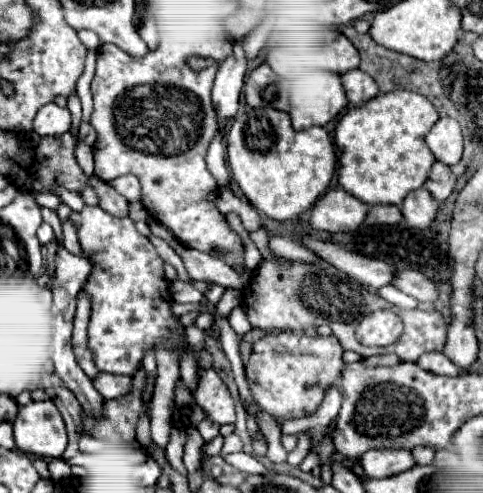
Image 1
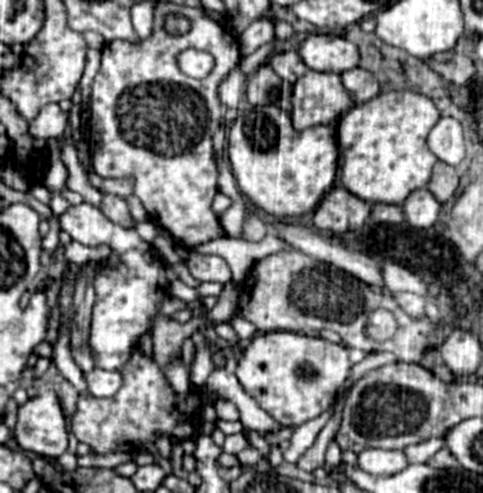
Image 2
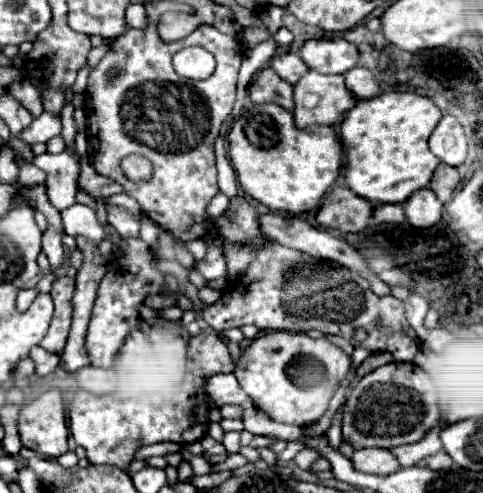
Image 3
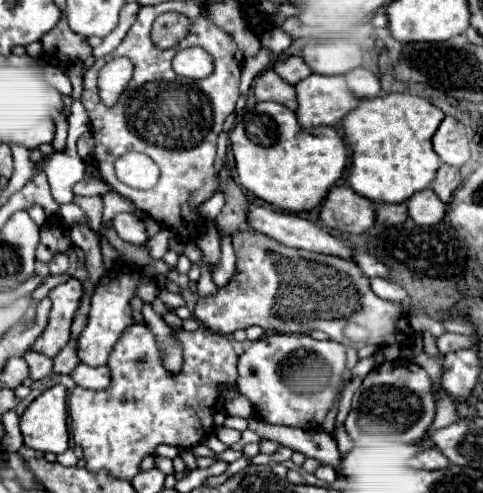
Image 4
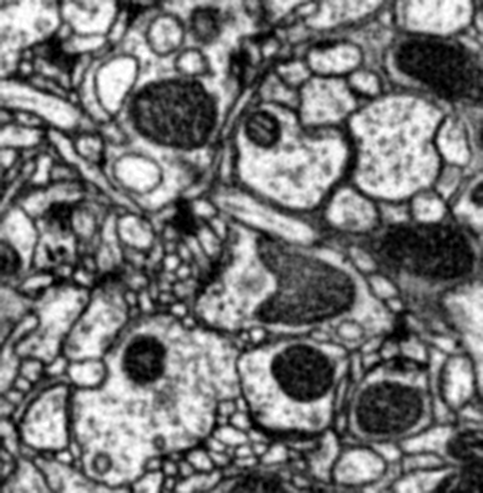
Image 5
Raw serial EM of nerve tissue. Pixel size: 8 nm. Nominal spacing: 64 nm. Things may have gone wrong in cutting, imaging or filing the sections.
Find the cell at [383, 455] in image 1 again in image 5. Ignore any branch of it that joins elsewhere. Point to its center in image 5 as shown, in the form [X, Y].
[355, 467]

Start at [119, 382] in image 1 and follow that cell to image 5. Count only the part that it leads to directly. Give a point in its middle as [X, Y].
[85, 374]

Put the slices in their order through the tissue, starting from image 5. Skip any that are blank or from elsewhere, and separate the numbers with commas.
5, 4, 3, 2, 1

